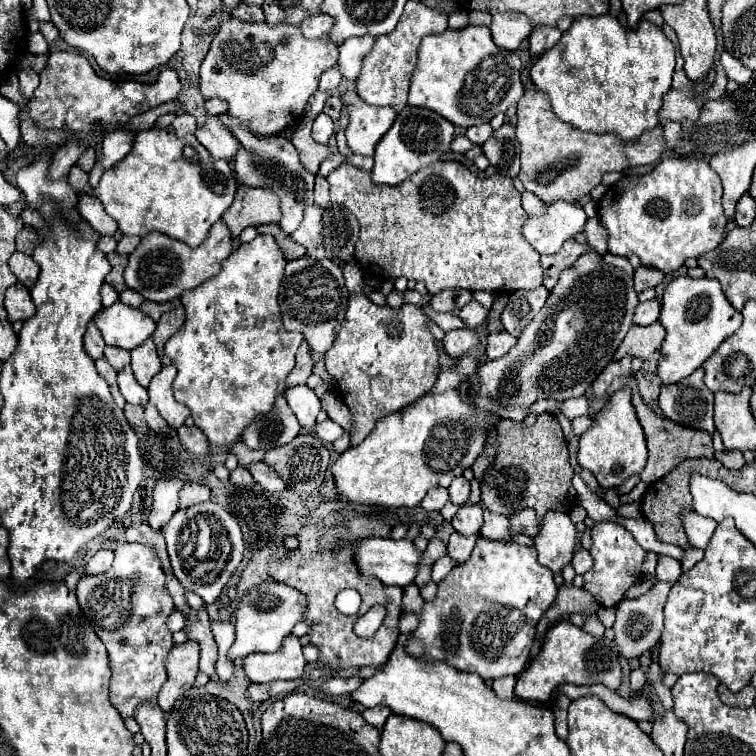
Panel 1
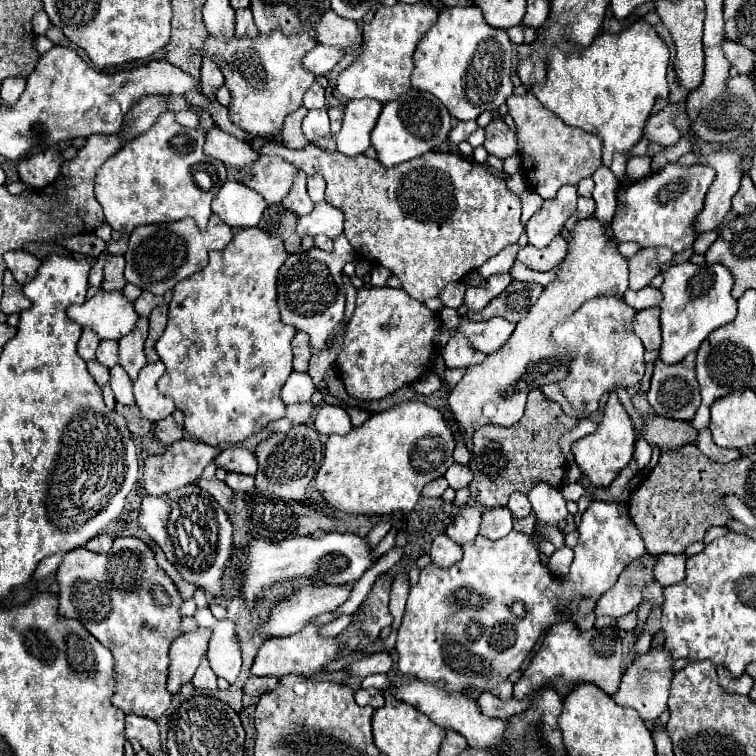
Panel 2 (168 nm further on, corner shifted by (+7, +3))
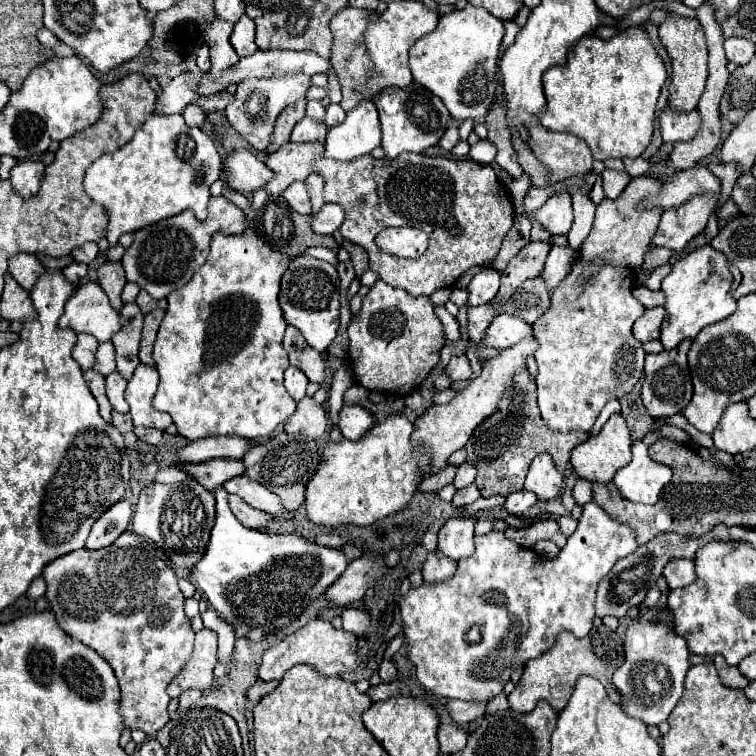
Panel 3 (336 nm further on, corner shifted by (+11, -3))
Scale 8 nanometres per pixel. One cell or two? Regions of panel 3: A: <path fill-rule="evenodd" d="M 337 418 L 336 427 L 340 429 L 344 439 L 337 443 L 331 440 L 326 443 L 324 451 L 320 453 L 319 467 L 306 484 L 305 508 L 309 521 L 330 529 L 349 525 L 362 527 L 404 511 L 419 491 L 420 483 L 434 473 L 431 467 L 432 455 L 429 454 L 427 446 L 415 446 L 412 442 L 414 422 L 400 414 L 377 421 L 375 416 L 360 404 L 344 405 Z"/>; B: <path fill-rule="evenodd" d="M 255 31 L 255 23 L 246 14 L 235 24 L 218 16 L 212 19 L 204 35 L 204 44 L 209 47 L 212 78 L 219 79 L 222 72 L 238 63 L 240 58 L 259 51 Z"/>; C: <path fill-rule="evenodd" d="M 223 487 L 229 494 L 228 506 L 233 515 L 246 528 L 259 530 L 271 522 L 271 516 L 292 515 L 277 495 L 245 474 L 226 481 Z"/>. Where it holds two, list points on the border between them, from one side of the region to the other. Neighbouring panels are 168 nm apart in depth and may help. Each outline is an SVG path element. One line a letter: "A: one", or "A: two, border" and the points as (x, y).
A: two, border (377, 422), (355, 440), (344, 438)
B: two, border (233, 24), (229, 39), (231, 46), (240, 57)
C: two, border (229, 494), (233, 493), (240, 496), (252, 507), (263, 510), (270, 516)

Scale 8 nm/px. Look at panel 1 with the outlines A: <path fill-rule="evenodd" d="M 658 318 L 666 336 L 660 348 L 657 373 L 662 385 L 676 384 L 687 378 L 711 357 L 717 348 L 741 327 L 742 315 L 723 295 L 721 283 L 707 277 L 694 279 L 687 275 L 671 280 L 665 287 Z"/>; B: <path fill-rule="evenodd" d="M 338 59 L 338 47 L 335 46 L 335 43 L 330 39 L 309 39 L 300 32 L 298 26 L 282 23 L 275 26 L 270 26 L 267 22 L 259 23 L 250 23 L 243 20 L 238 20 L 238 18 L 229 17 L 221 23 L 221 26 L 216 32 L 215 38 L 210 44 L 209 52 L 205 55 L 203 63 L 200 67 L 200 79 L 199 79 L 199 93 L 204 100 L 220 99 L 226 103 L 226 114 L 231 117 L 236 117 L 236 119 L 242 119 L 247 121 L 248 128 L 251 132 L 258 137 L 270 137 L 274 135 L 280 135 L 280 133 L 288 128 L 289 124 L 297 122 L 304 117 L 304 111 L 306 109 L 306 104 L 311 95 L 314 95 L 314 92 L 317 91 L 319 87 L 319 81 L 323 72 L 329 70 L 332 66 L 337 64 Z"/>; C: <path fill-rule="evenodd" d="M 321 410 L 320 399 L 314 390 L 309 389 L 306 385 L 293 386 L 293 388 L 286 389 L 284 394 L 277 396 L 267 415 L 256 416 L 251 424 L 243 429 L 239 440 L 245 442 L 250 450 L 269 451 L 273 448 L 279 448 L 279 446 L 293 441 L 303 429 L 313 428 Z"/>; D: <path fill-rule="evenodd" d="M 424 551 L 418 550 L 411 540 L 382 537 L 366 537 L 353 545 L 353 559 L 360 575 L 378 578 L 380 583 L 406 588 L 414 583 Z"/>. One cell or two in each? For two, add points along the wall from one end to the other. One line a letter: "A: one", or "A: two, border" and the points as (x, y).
A: one
B: one
C: two, border (284, 394), (287, 406), (293, 412), (302, 429)
D: one

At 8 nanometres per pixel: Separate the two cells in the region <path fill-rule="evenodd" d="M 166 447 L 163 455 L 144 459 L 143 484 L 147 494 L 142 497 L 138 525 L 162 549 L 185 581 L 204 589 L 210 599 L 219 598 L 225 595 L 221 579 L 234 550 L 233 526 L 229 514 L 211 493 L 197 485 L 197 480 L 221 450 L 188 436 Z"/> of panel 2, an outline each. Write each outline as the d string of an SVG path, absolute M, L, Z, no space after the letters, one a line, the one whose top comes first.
M186 436L166 446L167 451L163 455L149 455L144 459L144 489L149 496L163 496L164 493L175 491L183 485L200 480L202 470L214 461L221 451L217 446L204 444Z
M194 482L163 496L145 494L137 521L185 581L204 589L210 599L225 595L221 579L233 555L233 526L229 514L211 493Z

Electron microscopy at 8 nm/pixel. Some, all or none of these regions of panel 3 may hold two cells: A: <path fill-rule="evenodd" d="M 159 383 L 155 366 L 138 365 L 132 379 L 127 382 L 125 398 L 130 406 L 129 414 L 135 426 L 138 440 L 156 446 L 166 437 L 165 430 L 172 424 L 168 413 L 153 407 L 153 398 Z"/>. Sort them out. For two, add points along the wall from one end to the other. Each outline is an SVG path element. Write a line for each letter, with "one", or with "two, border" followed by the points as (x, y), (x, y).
A: two, border (135, 426), (143, 425), (160, 428), (164, 432)

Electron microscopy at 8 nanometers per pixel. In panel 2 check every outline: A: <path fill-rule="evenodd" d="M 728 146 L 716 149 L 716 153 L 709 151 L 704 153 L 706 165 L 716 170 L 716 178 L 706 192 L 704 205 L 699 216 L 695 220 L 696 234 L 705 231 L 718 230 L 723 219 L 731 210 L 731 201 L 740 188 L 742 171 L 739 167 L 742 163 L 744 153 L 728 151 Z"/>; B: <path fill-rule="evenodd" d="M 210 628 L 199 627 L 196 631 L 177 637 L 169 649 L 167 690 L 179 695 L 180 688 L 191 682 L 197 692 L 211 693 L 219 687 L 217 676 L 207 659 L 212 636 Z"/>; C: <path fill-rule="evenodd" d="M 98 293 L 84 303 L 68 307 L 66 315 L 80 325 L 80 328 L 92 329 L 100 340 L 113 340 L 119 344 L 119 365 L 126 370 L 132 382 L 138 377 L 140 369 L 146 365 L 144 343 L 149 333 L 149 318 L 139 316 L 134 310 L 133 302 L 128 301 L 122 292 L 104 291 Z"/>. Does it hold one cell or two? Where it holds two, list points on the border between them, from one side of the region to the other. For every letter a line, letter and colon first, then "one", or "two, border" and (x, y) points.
A: one
B: two, border (206, 656), (197, 666), (191, 681)
C: two, border (138, 315), (133, 329), (124, 334), (117, 342)

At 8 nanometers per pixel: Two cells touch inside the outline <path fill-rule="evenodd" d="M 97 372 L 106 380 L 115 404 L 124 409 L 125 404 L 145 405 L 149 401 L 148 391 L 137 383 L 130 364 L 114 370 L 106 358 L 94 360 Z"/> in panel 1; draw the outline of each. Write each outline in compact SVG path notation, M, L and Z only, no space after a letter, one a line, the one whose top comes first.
M104 357L94 360L94 362L97 372L99 372L101 377L103 377L103 379L106 380L107 384L109 385L115 404L117 404L119 408L124 409L126 401L123 398L117 383L118 371L114 370L111 364L108 364L106 358Z
M130 364L118 370L117 383L126 403L145 405L149 401L148 391L137 383Z

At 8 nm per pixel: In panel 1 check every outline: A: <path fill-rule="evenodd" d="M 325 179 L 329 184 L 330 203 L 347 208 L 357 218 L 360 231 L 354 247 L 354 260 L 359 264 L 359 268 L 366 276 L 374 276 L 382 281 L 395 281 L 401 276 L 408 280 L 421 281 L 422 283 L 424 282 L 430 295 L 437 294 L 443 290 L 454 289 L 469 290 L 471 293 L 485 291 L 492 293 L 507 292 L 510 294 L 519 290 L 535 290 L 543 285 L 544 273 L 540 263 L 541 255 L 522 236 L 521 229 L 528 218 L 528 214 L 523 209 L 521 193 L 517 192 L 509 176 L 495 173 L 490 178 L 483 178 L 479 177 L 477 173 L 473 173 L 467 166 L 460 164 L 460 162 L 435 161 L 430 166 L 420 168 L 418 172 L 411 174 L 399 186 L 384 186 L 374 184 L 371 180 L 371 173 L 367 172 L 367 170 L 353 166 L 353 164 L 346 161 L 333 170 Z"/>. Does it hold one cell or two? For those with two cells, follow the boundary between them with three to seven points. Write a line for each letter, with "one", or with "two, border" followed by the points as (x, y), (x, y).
A: one

